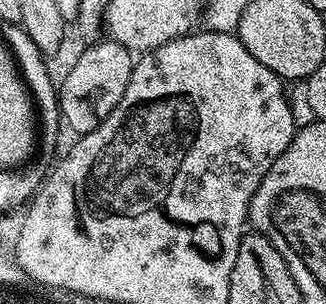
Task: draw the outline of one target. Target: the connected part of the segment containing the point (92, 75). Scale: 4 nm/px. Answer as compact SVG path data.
M99 40L92 46L85 46L81 54L72 62L72 67L58 82L60 99L60 117L63 125L73 130L73 135L89 134L114 112L118 100L126 92L126 84L130 84L130 76L134 65L133 51L122 44L111 40Z

